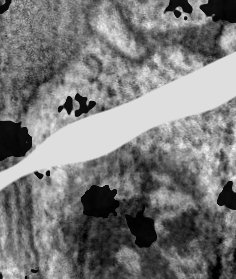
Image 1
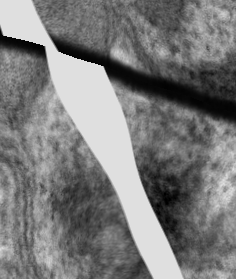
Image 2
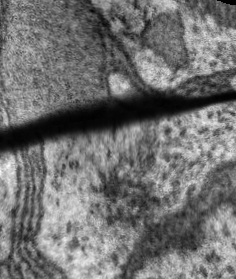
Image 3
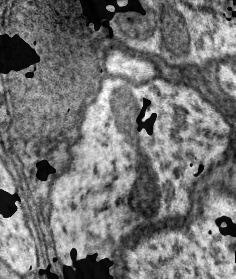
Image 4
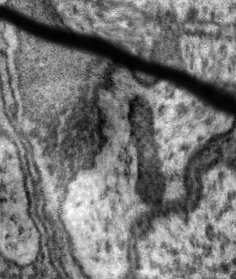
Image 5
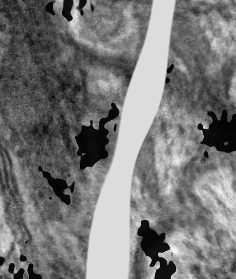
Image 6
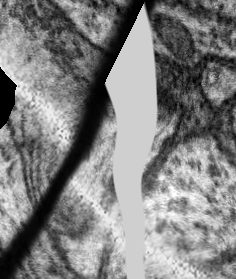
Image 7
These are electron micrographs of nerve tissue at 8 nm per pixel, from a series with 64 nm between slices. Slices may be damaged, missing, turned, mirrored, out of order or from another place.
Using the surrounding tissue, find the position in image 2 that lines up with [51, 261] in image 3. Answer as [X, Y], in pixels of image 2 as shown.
[48, 270]

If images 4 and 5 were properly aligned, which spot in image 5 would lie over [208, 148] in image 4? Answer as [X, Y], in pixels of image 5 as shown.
[217, 130]

